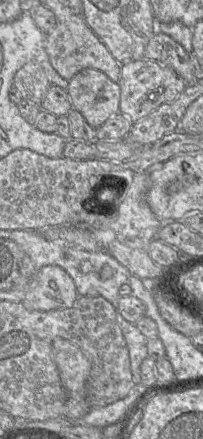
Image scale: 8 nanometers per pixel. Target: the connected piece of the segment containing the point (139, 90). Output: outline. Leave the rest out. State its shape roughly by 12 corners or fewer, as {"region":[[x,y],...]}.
{"region":[[144,58],[123,64],[119,111],[133,124],[187,83]]}

